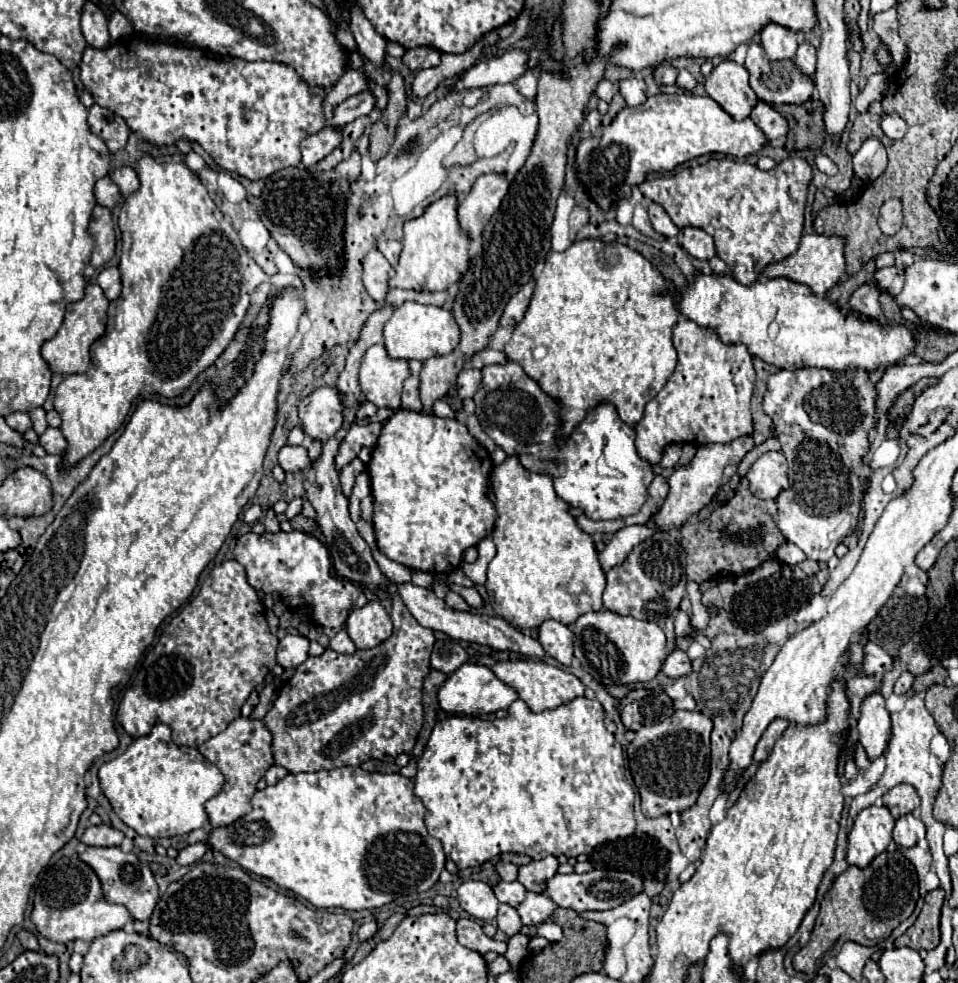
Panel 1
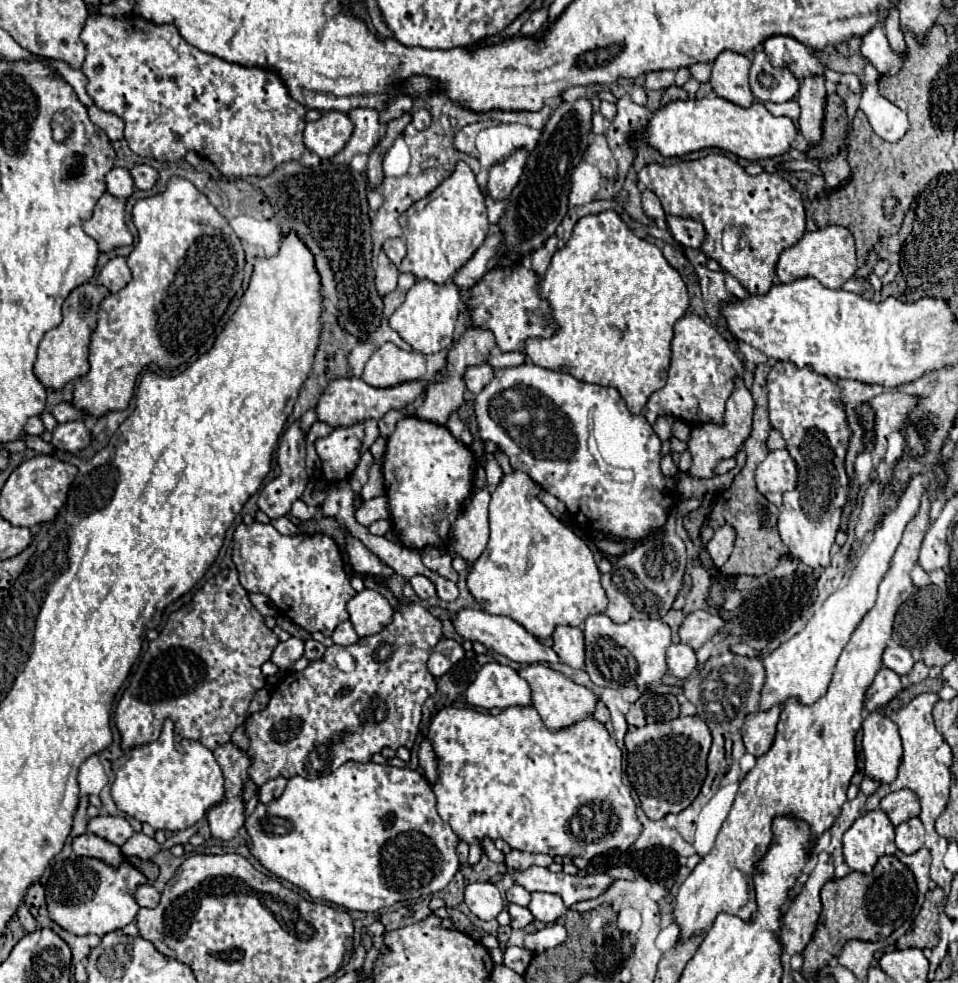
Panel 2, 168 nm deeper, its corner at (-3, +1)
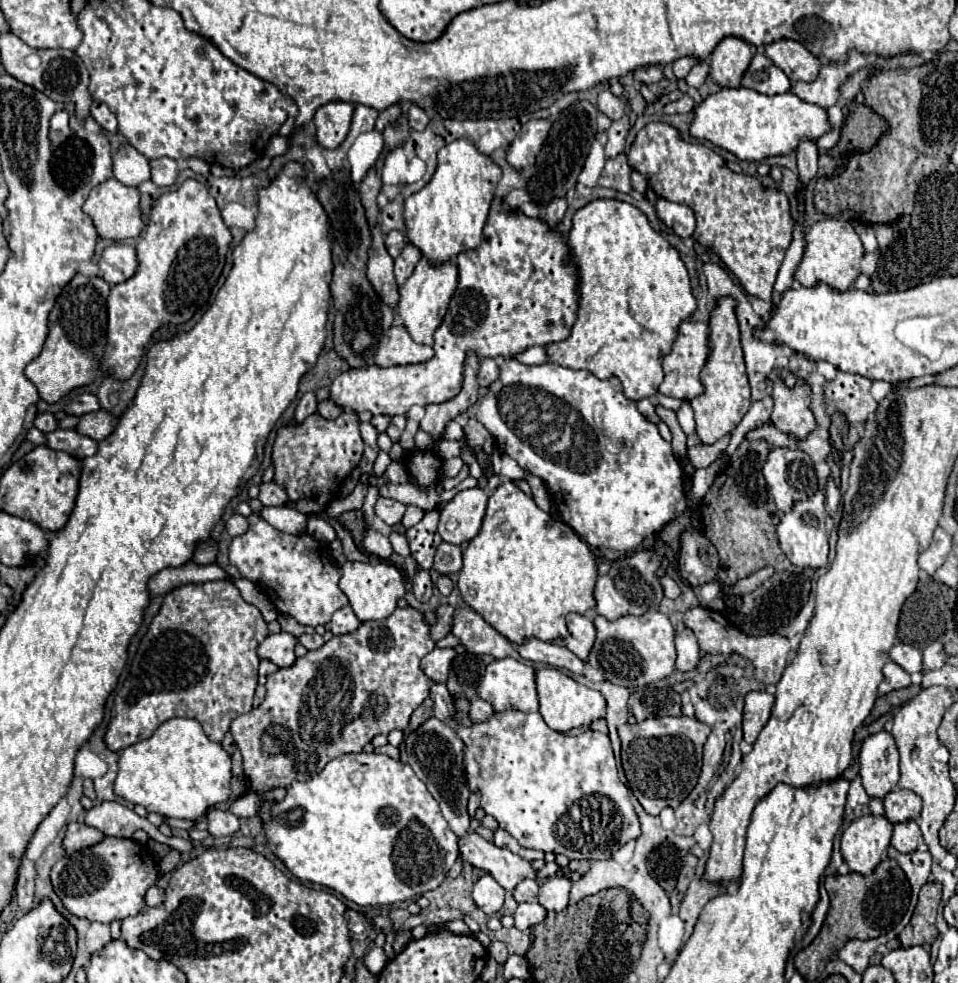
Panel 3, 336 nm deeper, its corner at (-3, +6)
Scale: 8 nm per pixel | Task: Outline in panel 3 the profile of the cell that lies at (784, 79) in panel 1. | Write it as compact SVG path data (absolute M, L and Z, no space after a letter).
M759 52L753 56L749 68L745 70L745 74L741 78L741 86L753 88L767 96L773 96L773 94L787 92L791 82L765 54Z

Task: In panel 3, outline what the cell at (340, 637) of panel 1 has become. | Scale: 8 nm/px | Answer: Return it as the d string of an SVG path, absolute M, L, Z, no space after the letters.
M343 606L339 608L333 618L331 618L331 632L337 636L337 634L349 634L349 632L355 632L359 628L359 620L355 616L355 612L351 610L351 606Z

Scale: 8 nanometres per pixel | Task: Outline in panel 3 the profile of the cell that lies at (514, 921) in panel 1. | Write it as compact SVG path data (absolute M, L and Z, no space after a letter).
M525 902L519 904L515 910L515 928L529 930L535 924L541 924L547 916L547 910L539 902Z

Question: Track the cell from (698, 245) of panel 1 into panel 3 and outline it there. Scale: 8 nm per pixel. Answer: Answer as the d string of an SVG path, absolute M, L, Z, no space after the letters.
M659 198L655 202L659 210L659 218L681 238L689 238L695 232L695 212L691 206L669 202L665 198Z

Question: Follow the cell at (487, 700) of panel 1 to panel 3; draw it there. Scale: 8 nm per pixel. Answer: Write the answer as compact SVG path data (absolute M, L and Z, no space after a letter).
M515 658L493 660L479 684L479 696L487 700L495 712L537 712L539 700L535 688L535 668Z

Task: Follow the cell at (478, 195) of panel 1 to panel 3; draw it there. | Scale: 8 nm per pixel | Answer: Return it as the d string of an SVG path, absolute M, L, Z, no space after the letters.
M533 118L525 122L509 146L509 154L507 154L509 164L517 170L527 170L535 162L537 152L547 140L549 128L551 128L551 122L545 118Z

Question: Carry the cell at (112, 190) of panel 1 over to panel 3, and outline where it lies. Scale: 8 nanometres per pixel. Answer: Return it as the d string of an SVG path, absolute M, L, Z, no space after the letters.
M131 144L119 146L117 154L113 156L113 172L121 184L133 186L133 188L137 188L141 182L151 178L149 160Z

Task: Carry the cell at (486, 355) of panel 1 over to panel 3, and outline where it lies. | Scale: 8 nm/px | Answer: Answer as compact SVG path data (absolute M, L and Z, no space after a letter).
M541 346L527 348L525 352L517 354L515 358L517 358L519 362L523 362L523 364L543 364L543 362L547 362L547 360L549 360L549 358L547 358L547 352L545 352L545 348L541 348Z

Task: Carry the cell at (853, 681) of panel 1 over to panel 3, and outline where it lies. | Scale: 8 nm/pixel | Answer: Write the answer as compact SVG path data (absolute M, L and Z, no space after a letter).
M887 660L887 664L883 666L883 682L879 684L879 696L889 694L891 690L899 690L899 688L907 688L911 684L911 676L909 672L905 672L899 664L895 664L893 660Z

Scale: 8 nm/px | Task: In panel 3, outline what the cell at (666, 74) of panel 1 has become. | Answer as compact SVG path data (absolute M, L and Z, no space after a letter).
M641 66L641 68L633 70L633 76L635 76L635 80L639 80L643 84L653 84L663 78L663 68L661 66Z

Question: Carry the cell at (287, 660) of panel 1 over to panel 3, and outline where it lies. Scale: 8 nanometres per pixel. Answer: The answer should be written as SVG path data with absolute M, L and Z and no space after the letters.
M279 632L279 634L269 634L259 646L257 646L257 654L261 660L269 660L273 664L281 666L291 666L295 662L295 646L297 638L287 634L287 632Z

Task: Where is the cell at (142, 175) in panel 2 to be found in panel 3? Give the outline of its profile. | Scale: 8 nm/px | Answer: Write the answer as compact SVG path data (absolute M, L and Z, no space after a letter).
M171 158L151 160L151 180L157 186L171 186L171 184L175 184L177 174L179 174L179 168L177 168L175 160L171 160Z

